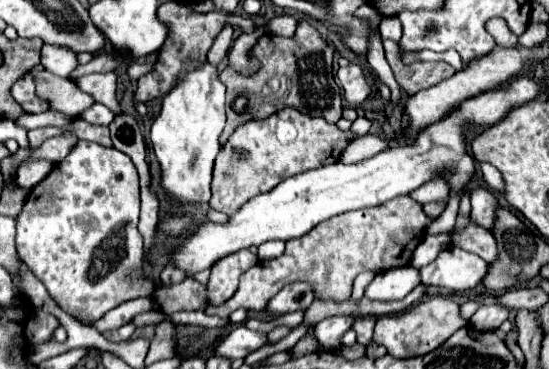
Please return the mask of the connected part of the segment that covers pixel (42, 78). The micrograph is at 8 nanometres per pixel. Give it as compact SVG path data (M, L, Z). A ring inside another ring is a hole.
M48 71L38 73L36 79L38 79L38 97L40 99L50 97L52 109L64 111L70 117L80 117L80 113L94 103L94 99L88 93L80 91L70 79L50 75Z

